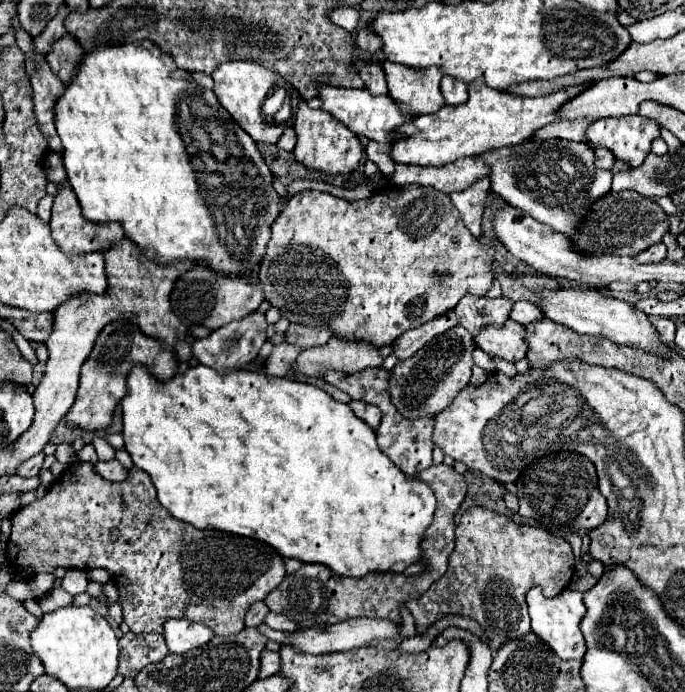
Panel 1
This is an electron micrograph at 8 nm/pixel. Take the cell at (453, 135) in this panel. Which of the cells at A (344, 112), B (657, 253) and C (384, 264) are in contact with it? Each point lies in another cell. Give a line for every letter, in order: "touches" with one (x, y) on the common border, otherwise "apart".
A: touches (403, 123)
B: apart
C: apart

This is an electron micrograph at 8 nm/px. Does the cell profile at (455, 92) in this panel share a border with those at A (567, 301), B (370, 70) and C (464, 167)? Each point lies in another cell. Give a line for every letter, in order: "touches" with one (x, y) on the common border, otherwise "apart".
A: apart
B: apart
C: apart

